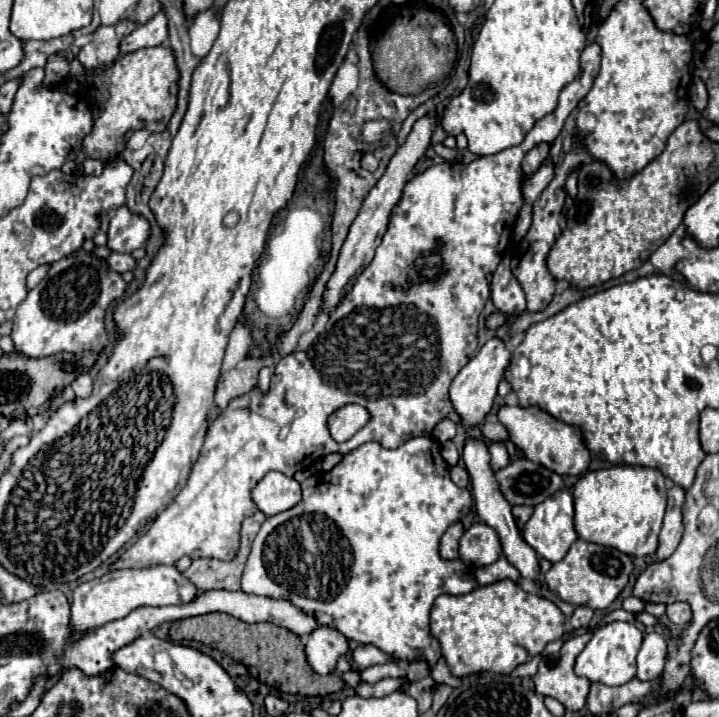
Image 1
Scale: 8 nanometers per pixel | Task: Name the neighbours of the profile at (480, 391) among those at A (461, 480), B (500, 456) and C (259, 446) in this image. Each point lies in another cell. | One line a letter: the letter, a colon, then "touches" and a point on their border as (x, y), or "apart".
A: apart
B: apart
C: touches (450, 385)

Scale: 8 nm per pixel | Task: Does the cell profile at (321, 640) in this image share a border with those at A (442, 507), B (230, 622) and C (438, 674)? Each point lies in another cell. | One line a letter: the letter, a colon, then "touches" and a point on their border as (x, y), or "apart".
A: touches (336, 630)
B: touches (312, 667)
C: apart

